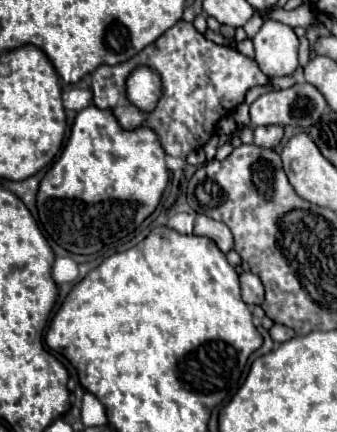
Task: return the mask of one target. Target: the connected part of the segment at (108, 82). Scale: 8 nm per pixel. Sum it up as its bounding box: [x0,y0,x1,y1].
[92,20,268,160]

